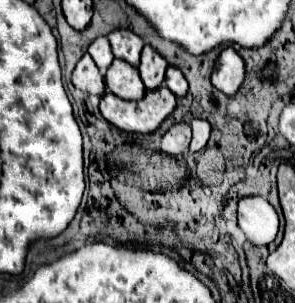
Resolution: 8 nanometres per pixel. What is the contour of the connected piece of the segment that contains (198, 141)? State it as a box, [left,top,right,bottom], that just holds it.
[190,118,210,152]

